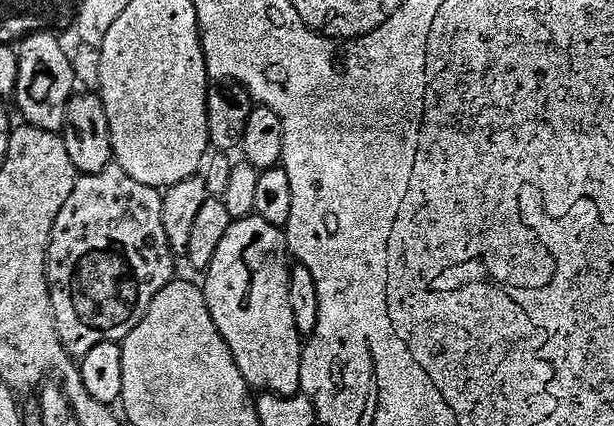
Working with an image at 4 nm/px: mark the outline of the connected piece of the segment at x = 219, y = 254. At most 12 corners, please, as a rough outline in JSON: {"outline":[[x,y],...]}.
{"outline":[[232,219],[201,290],[248,387],[299,391],[284,228]]}

